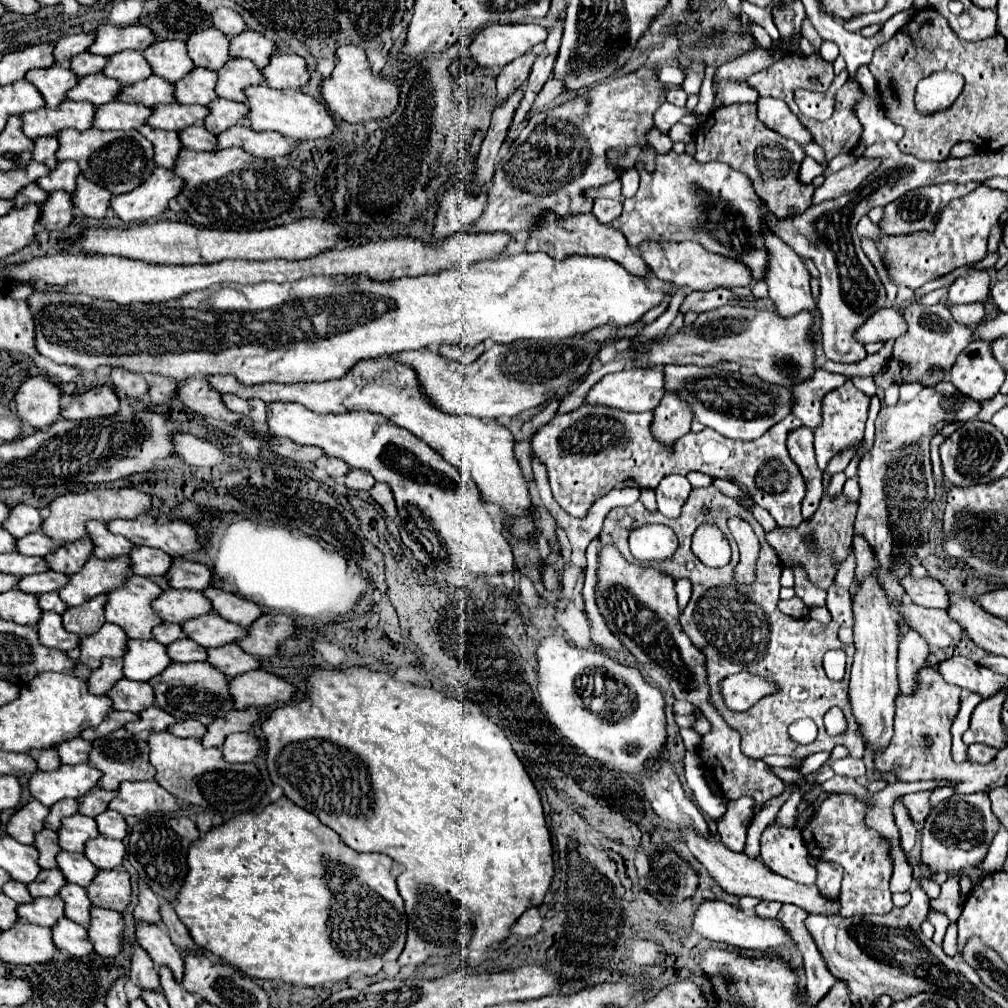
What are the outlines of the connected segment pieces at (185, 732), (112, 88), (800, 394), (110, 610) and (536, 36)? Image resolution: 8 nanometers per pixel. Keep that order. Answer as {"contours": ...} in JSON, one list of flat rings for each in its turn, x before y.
{"contours":[[[180,720,172,726,168,726,168,732,174,736,194,736,200,738,204,734,204,724,200,724,198,720]],[[102,72,88,74,80,78,80,82,68,90,68,98,76,102,88,102,88,100,114,100,116,92,120,90,120,84]],[[820,368,816,376,812,376,812,380,806,380,806,384,792,388,792,414,800,418,804,426,814,430,816,424,820,424,820,398,844,382,844,376,830,374]],[[130,576,126,578,122,588,116,588,106,594,106,622,122,620,122,626,128,638,152,638,152,628,160,624,160,618,152,610,150,602,162,590,144,576]],[[492,24,470,44,470,56,478,66,502,68,548,38,548,28,538,24]]]}

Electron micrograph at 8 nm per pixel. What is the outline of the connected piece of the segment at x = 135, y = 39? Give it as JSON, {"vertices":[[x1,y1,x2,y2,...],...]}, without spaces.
{"vertices":[[100,24,94,32,94,42,88,48,92,54,100,56,112,56,120,50,134,48,134,50,144,50,148,44,156,42,152,32,146,26,134,24,134,26,110,26,110,24]]}

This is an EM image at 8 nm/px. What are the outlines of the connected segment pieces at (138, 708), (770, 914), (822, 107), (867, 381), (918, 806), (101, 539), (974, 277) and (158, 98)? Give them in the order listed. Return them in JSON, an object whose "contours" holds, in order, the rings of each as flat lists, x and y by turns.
{"contours":[[[118,680,114,688,108,690,108,698,112,700,114,710,128,710,128,712,142,712,150,704,154,704,154,692,150,694,150,686,146,682,134,682,134,680]],[[780,902,761,903,758,905,755,907,755,911,763,918,775,918,782,907,782,903]],[[845,69,834,78,834,82,831,83,828,92,824,92,824,94,804,90,804,88,796,90,794,98,796,98,796,104,798,104,800,112,806,118,812,118,812,120,818,120,818,122,828,120,832,116,832,112,834,112,836,93,846,83,847,78,848,71]],[[854,377,853,384,862,392,869,396,877,395,878,388,876,387,873,378,869,377]],[[916,792,916,794,906,794,902,796,902,804,904,808,908,810,910,818,914,822,918,822,918,828,922,828,928,812,930,812,930,806,928,806,928,796,930,792]],[[88,520,86,522,86,532,94,544,94,556,96,558,110,558,110,556,124,556,130,552,132,544,124,538,124,536,116,536,110,534,106,530,104,522,96,522,96,520]],[[970,272,966,276,960,276,954,280,954,284,948,290,946,306,954,304,970,304,976,300,988,300,990,290,990,276,988,272]],[[148,76,146,80,140,80,136,84,122,86,120,92,122,92,122,96,118,94,118,100,122,100,122,102,138,102,144,106,174,102,172,84,162,80,160,76]]]}

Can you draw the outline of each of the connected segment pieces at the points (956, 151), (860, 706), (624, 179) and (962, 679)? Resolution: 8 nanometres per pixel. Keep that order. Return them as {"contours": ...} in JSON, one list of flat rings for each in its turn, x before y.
{"contours":[[[960,142,960,144,956,144,954,148,952,148,952,152,950,152,952,156,956,156,956,158,964,158,964,156,970,156,970,154,976,154,976,146,972,144,972,142]],[[874,574,866,576,864,584,858,586,854,598,854,644,856,656,852,662,850,674,850,700,856,720,860,722,860,732,864,740,868,740,870,748,884,748,892,738,892,718,894,718,894,698,898,694,898,678,896,678,896,656,900,630,896,624,896,614,886,600,884,590,876,584]],[[633,166,620,178,621,183,622,183,622,195,625,198,629,198,634,196,636,194,638,188,639,188,639,183,640,183,640,176,635,168]],[[952,656,948,660,942,660,934,666,942,678,948,684,956,684,960,688,968,688,974,692,980,692,984,698,992,696,994,692,998,692,1000,688,1006,686,1004,676,978,666,976,662,972,662,970,658,964,656]]]}

